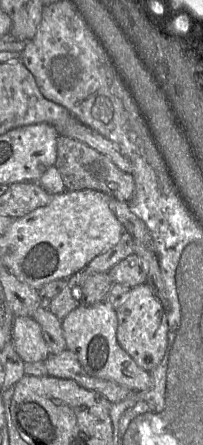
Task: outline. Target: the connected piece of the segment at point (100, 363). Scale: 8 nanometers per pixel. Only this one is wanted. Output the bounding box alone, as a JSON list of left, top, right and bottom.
[61,301,153,391]

